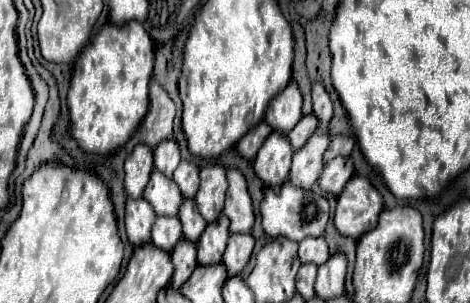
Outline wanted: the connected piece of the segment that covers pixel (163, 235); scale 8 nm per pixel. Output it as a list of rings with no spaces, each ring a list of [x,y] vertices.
[[[157,218],[153,224],[153,246],[171,252],[173,246],[183,238],[179,218]]]

